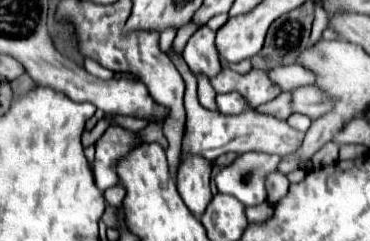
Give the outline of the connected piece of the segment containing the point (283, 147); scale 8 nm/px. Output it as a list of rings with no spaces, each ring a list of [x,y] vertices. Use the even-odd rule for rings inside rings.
[[[169,49],[167,55],[183,75],[185,82],[185,111],[187,111],[187,127],[181,143],[181,157],[187,155],[201,155],[207,161],[215,161],[223,153],[247,153],[247,151],[263,151],[263,153],[277,153],[277,155],[289,155],[297,147],[301,147],[301,141],[305,133],[293,129],[287,121],[281,121],[277,117],[269,117],[267,113],[255,113],[255,111],[243,111],[239,115],[221,115],[217,111],[205,109],[197,99],[197,79],[191,77],[191,71],[187,69],[182,55],[175,55],[173,49]]]

